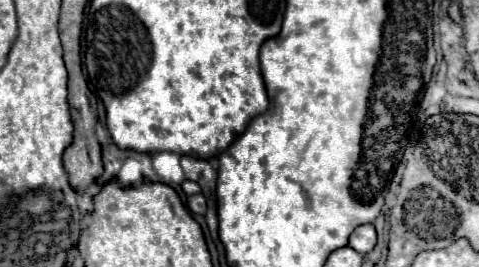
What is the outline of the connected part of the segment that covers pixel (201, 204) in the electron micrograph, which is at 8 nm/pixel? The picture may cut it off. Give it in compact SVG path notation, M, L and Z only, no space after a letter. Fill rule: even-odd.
M197 193L197 195L189 195L187 197L187 205L189 205L189 209L193 211L193 213L205 213L205 197L201 195L201 193Z

